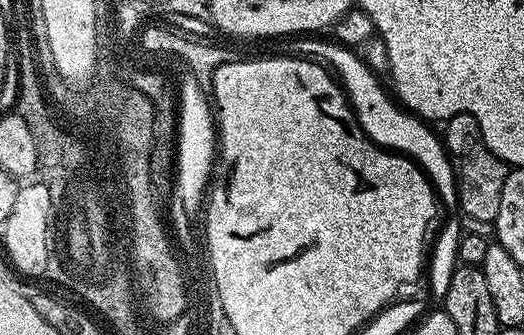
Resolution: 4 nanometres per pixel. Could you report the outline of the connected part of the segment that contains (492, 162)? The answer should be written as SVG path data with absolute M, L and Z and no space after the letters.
M461 112L448 117L441 125L440 132L444 137L444 147L450 162L454 166L461 215L476 218L487 226L493 225L496 214L500 214L500 196L504 194L508 165L496 154L492 154L490 147L479 139L478 123L476 118L472 118L472 114Z

